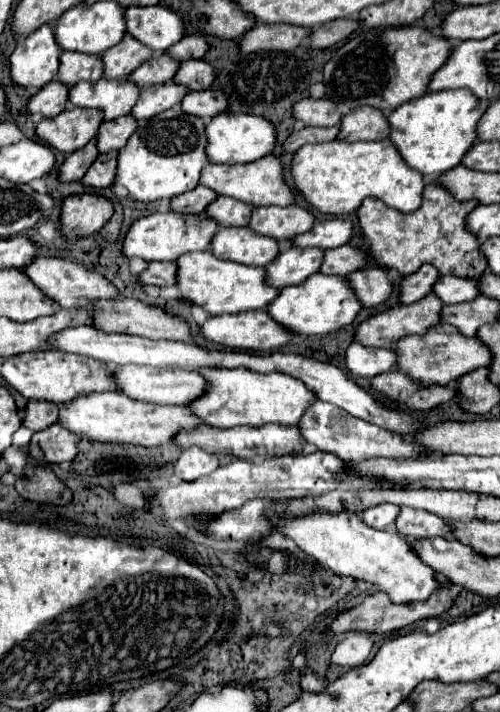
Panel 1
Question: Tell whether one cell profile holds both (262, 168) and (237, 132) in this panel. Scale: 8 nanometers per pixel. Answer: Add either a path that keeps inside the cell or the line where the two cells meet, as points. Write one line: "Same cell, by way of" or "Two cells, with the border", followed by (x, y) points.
Two cells, with the border (209, 162), (229, 165), (245, 164), (250, 163), (251, 161), (256, 161), (257, 159), (262, 159), (263, 157), (265, 157), (265, 155), (271, 154)

